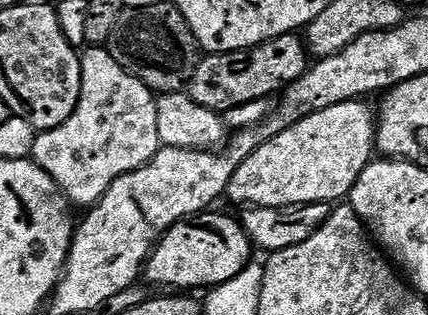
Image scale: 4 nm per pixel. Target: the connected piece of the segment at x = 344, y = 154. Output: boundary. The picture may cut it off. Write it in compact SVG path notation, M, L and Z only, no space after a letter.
M368 102L340 103L322 111L310 111L279 134L258 142L242 158L245 160L237 163L227 199L245 203L241 205L246 208L304 207L307 203L344 200L375 155L375 111L365 103Z

